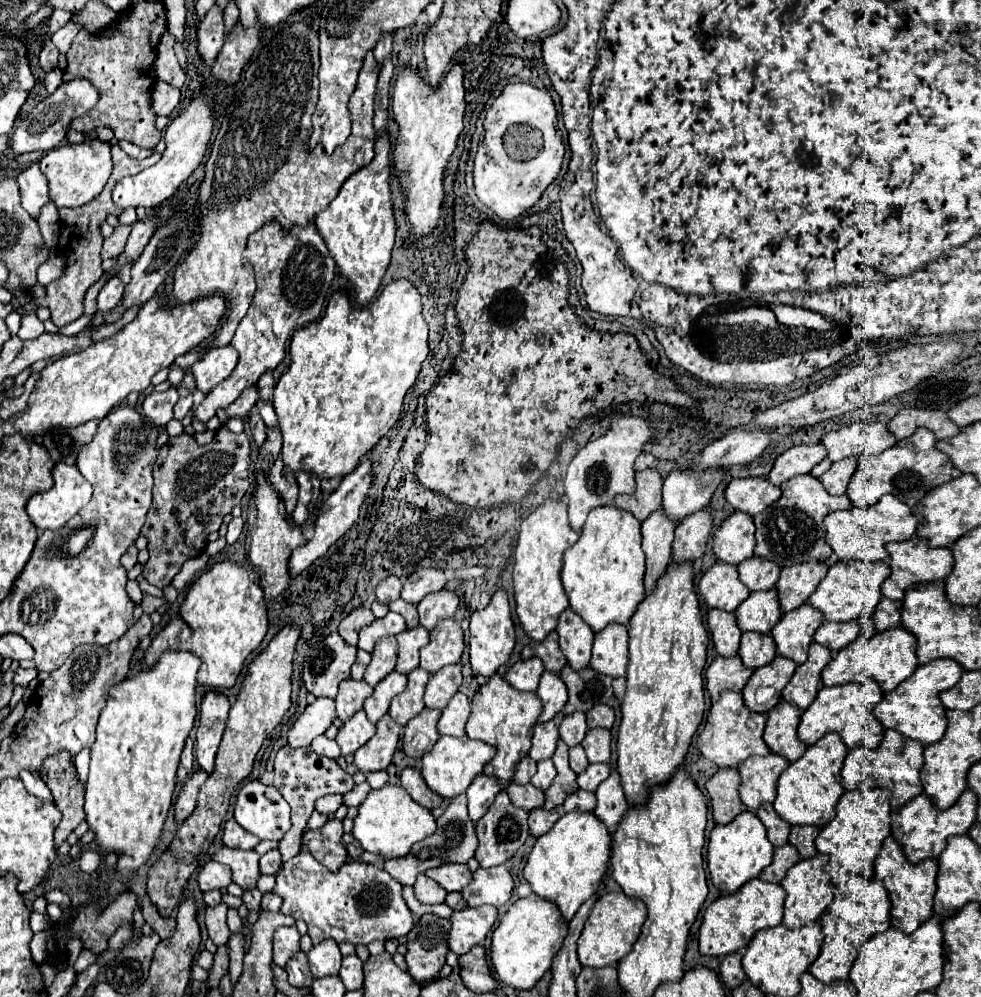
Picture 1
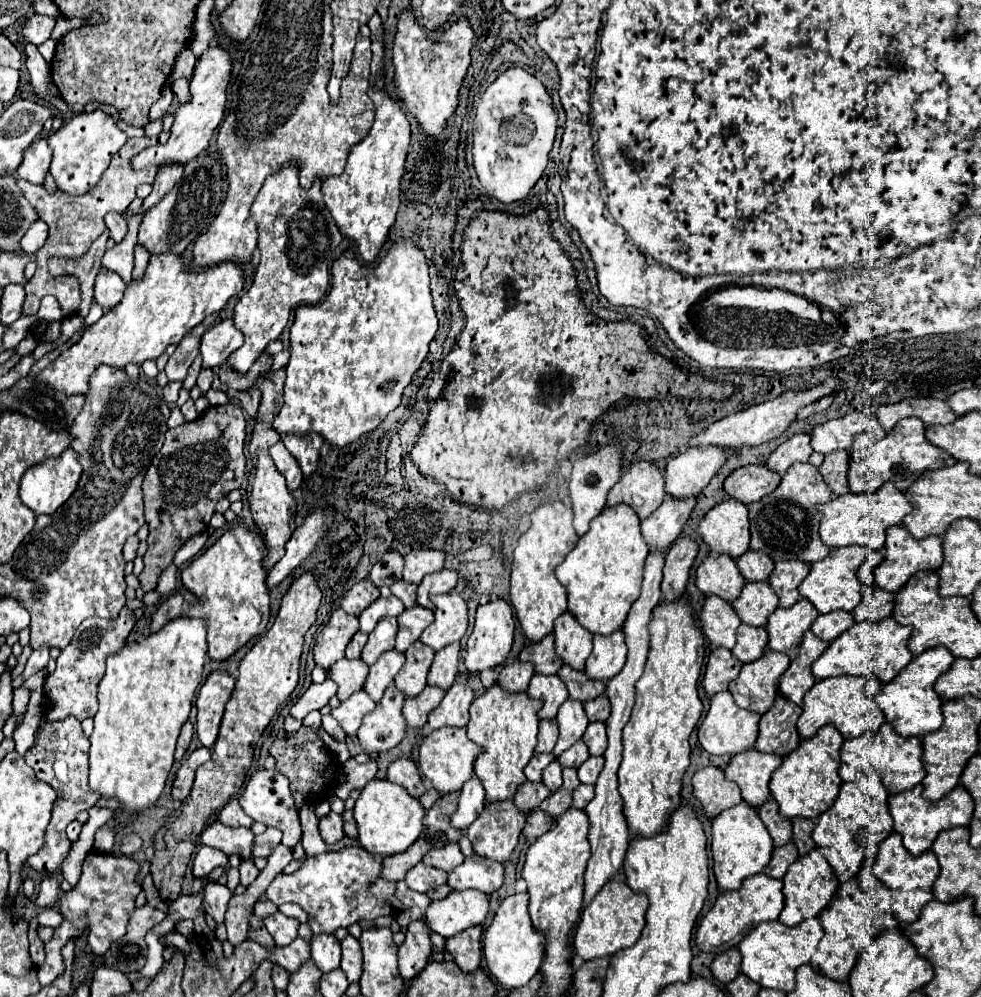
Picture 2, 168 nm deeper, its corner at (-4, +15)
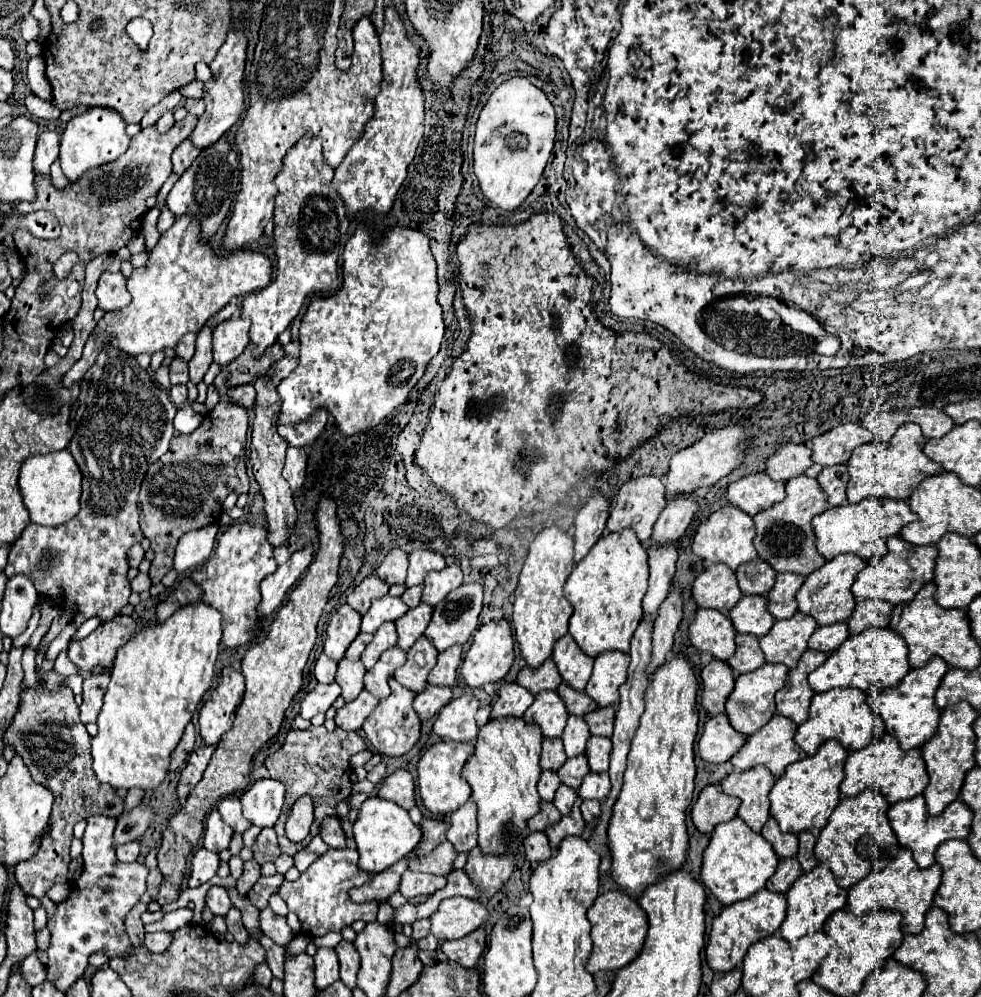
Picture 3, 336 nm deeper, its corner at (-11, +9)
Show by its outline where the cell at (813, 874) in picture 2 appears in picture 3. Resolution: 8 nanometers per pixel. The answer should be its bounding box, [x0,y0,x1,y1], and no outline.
[780,863,846,941]

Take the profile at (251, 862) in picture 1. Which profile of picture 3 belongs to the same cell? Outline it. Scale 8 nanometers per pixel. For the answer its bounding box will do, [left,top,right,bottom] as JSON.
[202,809,232,853]

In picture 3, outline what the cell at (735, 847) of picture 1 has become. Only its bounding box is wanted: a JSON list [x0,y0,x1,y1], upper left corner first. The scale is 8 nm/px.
[700,817,778,905]

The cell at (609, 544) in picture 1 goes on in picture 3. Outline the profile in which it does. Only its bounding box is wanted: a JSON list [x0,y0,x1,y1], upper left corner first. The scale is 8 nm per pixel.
[564,531,648,657]

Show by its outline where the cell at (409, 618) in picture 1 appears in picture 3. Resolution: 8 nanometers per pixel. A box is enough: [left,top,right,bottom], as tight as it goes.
[402,585,422,607]

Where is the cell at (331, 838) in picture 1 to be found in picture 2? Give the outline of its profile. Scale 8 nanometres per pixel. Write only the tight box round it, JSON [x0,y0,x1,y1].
[319,813,345,845]

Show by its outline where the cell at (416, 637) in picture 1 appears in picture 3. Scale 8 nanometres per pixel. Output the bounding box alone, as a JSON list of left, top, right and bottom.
[396,603,432,651]

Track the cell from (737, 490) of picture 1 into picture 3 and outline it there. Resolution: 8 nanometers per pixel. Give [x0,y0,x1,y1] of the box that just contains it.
[728,473,784,515]

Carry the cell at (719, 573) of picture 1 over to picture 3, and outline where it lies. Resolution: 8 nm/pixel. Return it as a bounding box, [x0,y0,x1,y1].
[692,565,742,615]

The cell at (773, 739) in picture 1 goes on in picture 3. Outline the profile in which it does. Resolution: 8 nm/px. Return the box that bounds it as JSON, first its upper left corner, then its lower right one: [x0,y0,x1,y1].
[730,715,806,779]

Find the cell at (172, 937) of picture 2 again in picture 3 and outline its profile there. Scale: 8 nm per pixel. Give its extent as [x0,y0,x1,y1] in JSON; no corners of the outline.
[144,933,170,953]

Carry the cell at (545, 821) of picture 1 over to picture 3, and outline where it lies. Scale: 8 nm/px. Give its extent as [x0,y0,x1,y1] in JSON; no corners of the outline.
[524,833,552,863]

